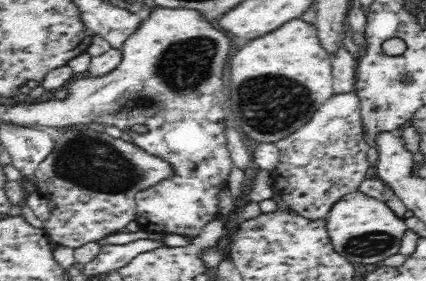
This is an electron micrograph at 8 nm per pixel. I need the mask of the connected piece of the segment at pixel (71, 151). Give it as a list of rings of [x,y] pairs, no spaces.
[[[86,124],[64,128],[62,137],[54,142],[54,150],[37,166],[34,176],[40,195],[56,203],[49,220],[44,221],[43,231],[54,245],[66,246],[68,250],[125,231],[128,223],[137,220],[135,194],[158,184],[172,173],[172,167],[165,160],[146,154],[131,141],[114,138],[107,131],[99,133]]]

